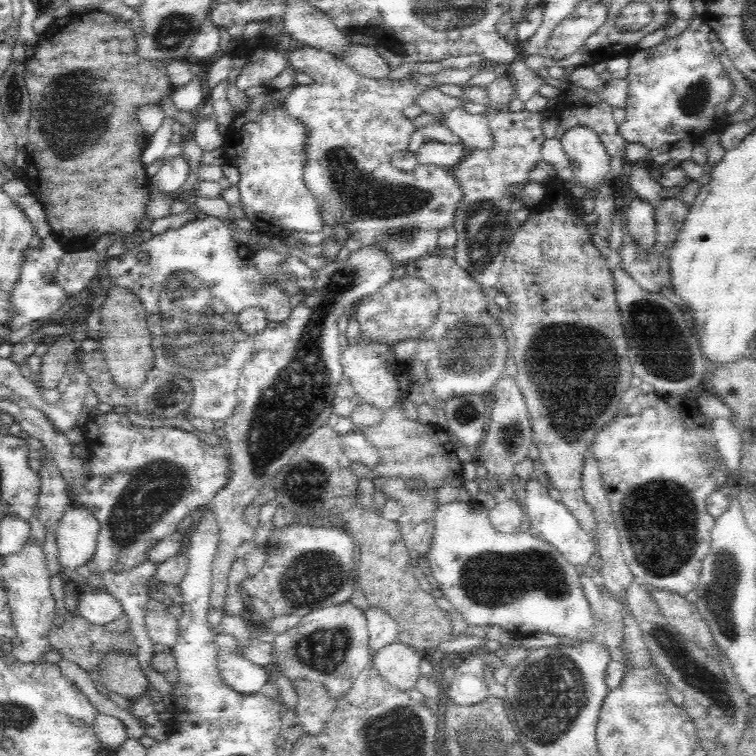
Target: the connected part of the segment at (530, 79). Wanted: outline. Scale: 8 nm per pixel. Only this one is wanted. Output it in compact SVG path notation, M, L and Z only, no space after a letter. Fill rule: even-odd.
M516 57L509 65L509 77L514 82L515 98L528 102L535 94L539 92L542 85L545 84L543 72L534 72L526 66L522 58Z

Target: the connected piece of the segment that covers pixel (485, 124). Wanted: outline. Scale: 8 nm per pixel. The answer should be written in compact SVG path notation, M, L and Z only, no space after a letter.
M461 105L452 107L443 116L443 125L449 128L464 148L488 150L494 146L489 118L484 114L468 113Z

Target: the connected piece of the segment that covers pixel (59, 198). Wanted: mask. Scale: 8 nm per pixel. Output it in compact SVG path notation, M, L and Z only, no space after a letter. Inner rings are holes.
M99 10L70 14L64 12L56 14L56 19L38 39L37 47L32 57L26 60L25 84L31 103L31 117L27 128L28 144L26 146L26 164L23 181L28 185L30 192L44 208L51 226L51 236L61 242L64 251L78 252L92 249L96 240L104 234L113 234L118 238L129 236L139 228L146 218L146 202L148 202L149 176L142 163L142 154L145 150L146 134L144 134L136 116L136 109L144 105L158 105L164 98L171 96L174 87L168 79L168 66L162 61L144 61L136 53L136 35L132 30L131 22L124 21L109 13Z

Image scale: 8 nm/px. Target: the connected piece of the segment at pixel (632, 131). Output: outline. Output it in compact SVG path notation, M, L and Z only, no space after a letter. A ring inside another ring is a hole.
M695 16L690 26L675 38L642 50L638 48L629 55L628 91L626 99L626 118L618 127L618 132L628 143L644 145L646 149L657 149L664 144L671 144L688 139L696 144L702 142L703 134L718 124L725 115L726 102L734 96L733 82L724 71L720 60L710 46L710 27L705 20Z

